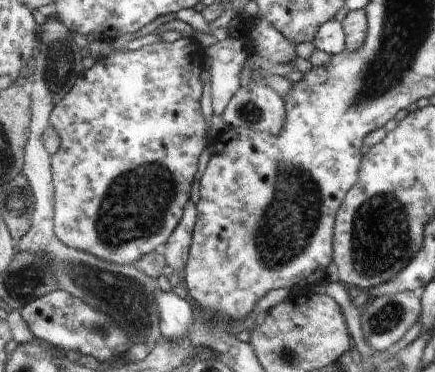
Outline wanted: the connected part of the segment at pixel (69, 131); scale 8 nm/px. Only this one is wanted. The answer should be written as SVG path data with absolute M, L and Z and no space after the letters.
M182 36L174 42L153 43L141 49L113 51L106 58L93 64L89 69L83 69L67 95L54 104L50 115L50 126L60 137L60 146L55 155L50 156L50 168L55 191L53 205L53 223L55 235L62 244L87 252L101 261L115 265L131 265L150 251L161 250L164 243L174 233L183 219L187 204L191 203L191 185L199 169L199 159L204 151L209 151L214 134L210 131L210 117L205 115L205 66L209 60L206 47L201 45L193 36Z

